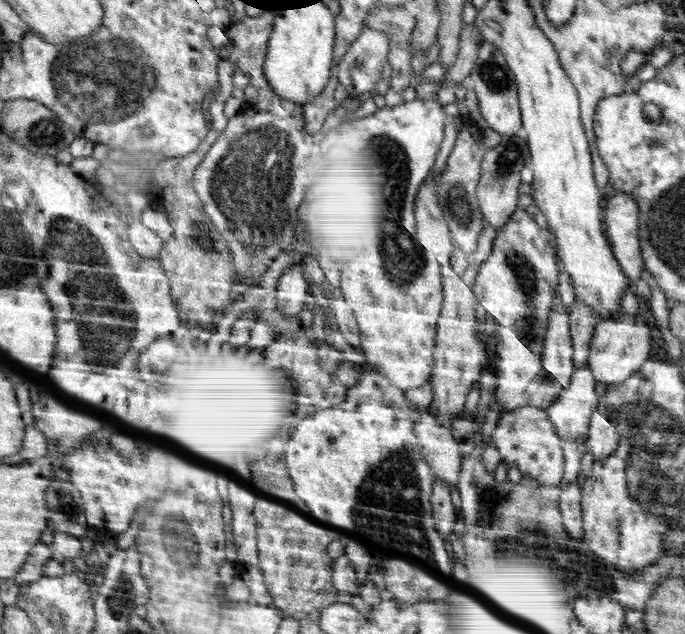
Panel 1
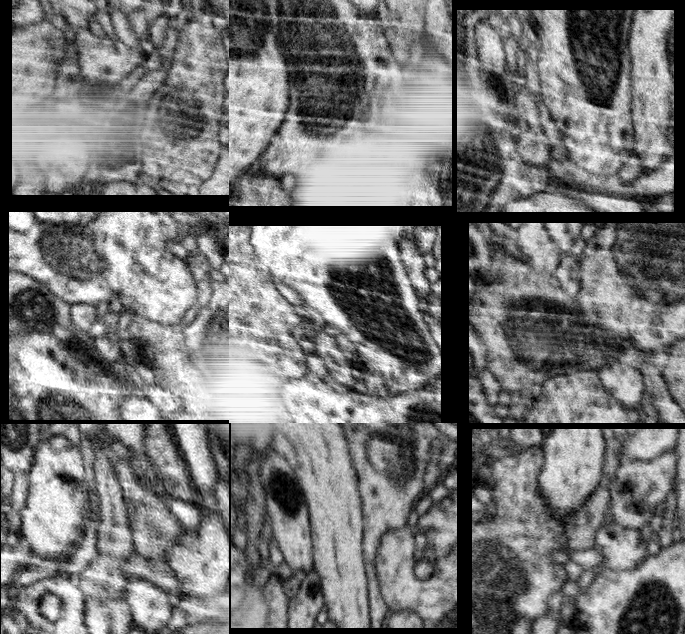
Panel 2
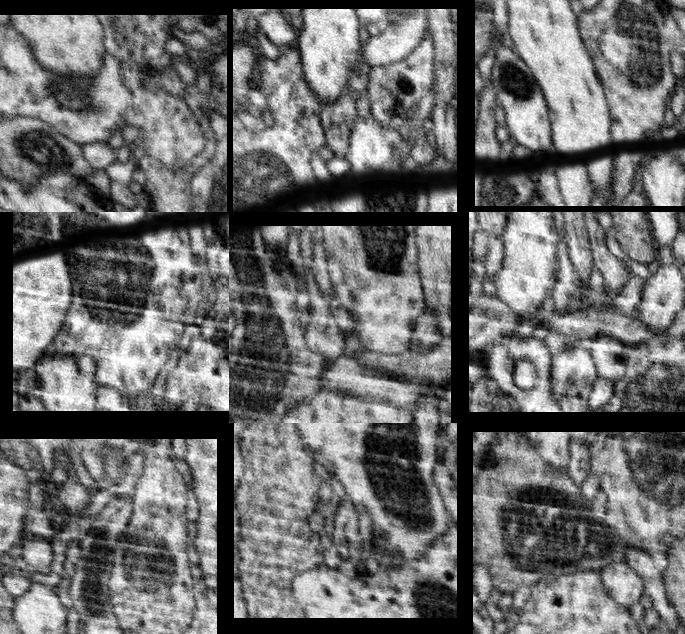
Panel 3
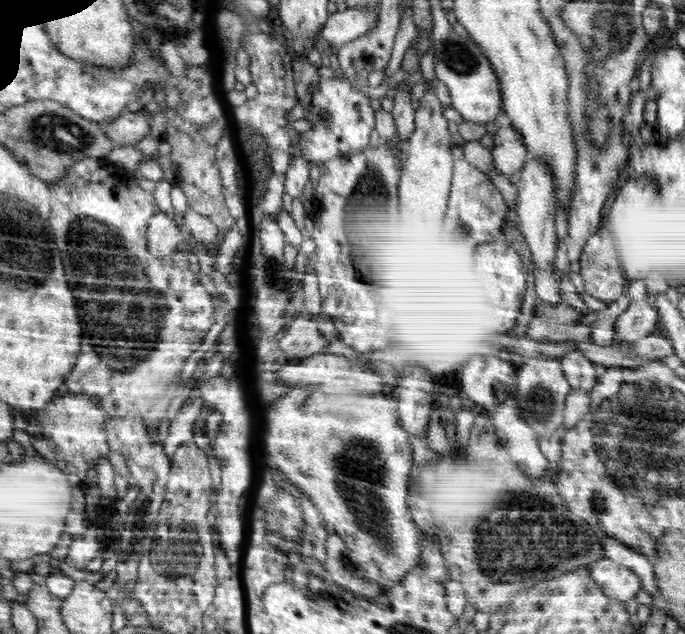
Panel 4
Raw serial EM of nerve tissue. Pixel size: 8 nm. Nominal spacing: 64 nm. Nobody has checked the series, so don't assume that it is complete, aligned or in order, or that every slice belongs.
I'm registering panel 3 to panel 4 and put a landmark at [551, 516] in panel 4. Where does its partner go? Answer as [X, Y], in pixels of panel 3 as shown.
[571, 513]

